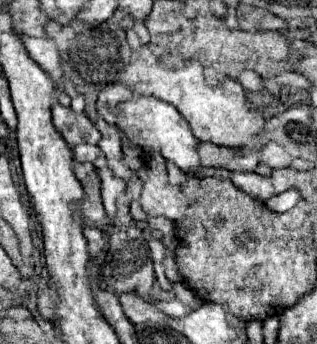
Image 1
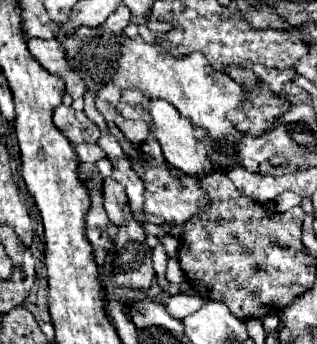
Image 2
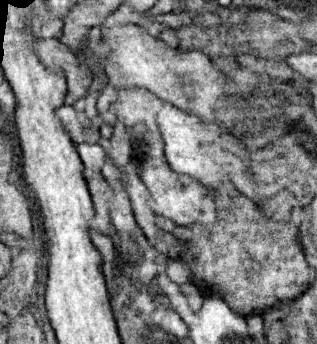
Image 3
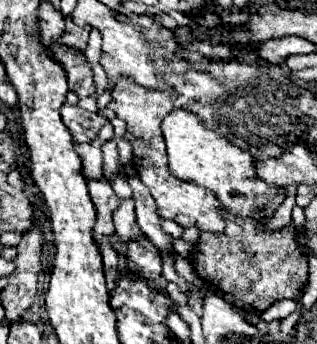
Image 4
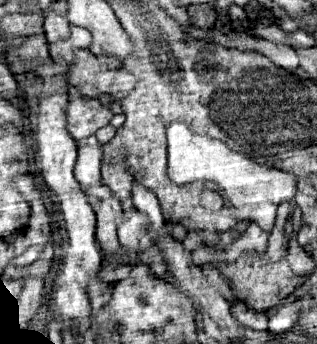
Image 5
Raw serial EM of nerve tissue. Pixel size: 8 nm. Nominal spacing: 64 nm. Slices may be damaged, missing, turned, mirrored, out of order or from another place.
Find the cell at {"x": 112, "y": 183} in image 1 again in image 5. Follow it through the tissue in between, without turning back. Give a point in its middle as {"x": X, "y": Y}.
{"x": 136, "y": 234}

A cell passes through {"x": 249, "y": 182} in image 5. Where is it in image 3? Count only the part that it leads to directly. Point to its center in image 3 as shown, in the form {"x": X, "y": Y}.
{"x": 209, "y": 152}

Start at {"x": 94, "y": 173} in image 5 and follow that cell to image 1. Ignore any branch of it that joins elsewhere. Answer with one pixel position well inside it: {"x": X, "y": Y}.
{"x": 84, "y": 153}

